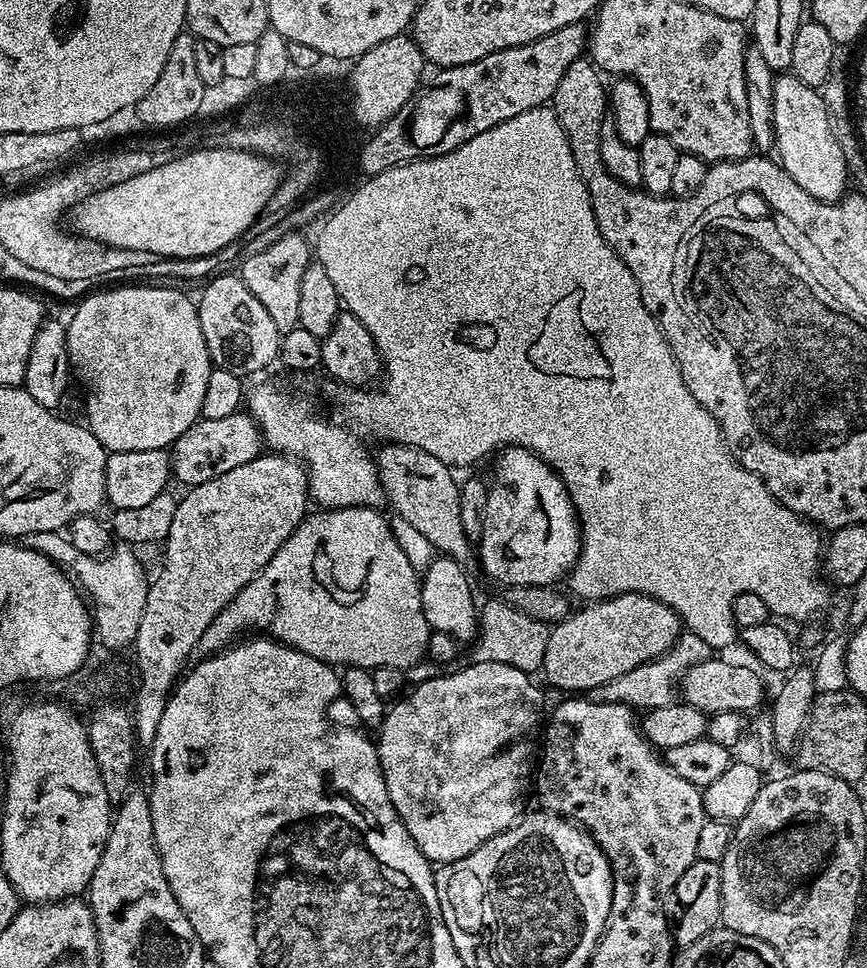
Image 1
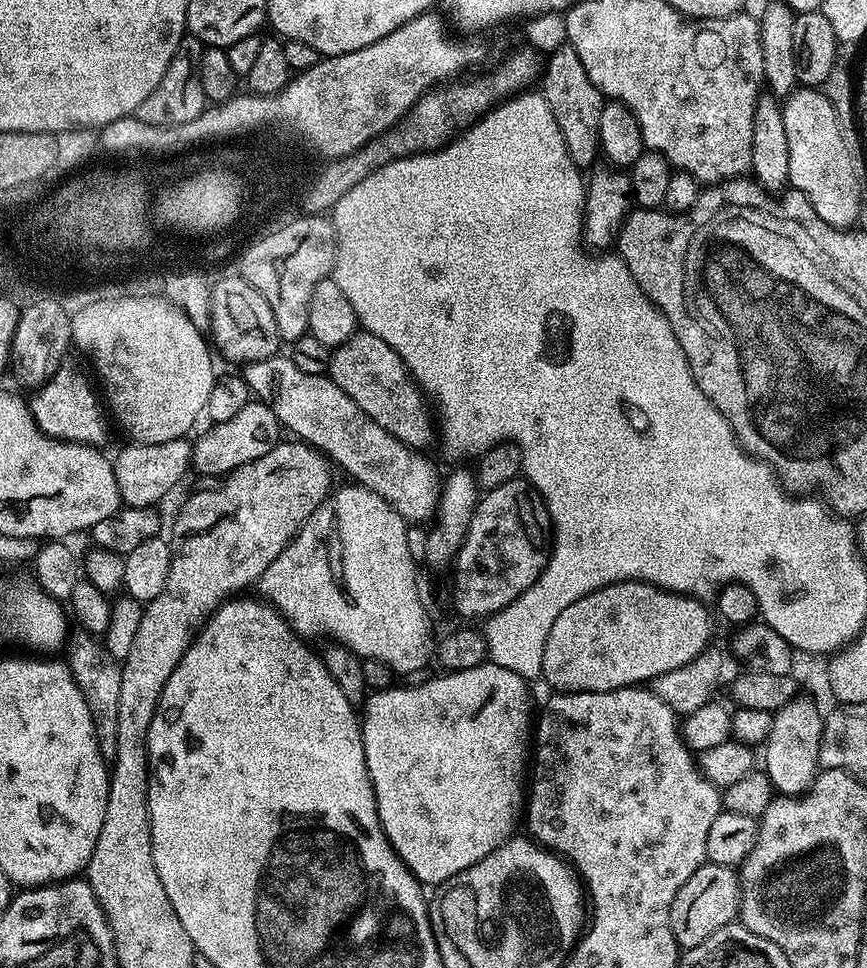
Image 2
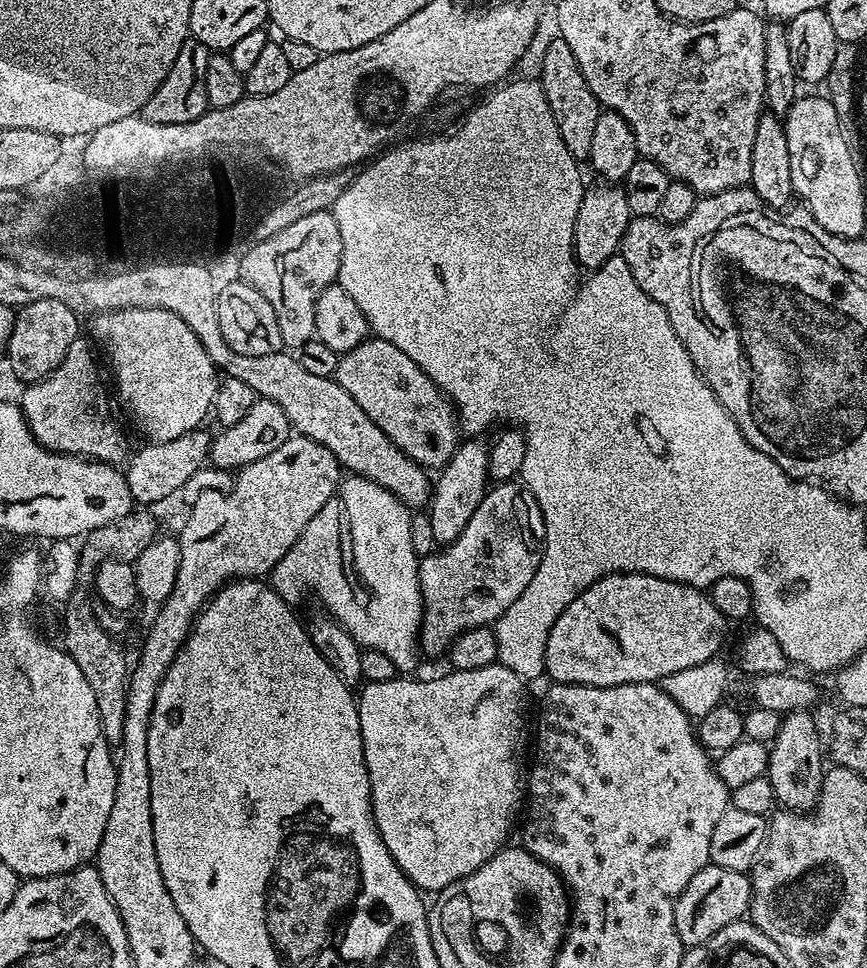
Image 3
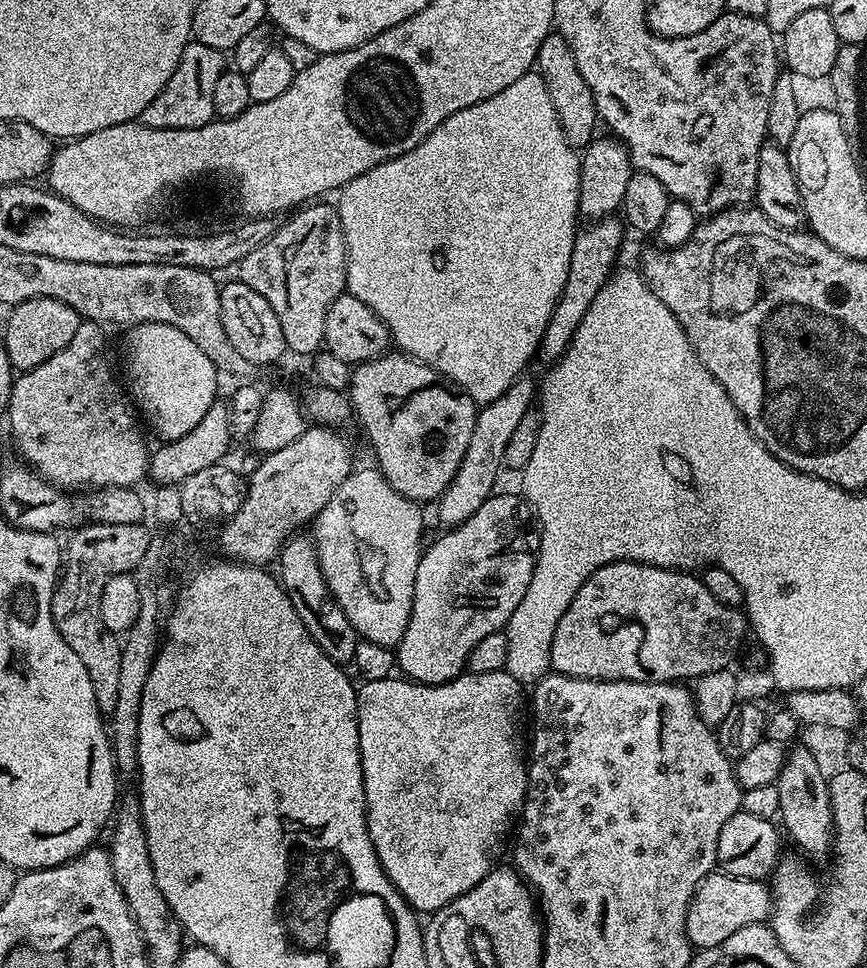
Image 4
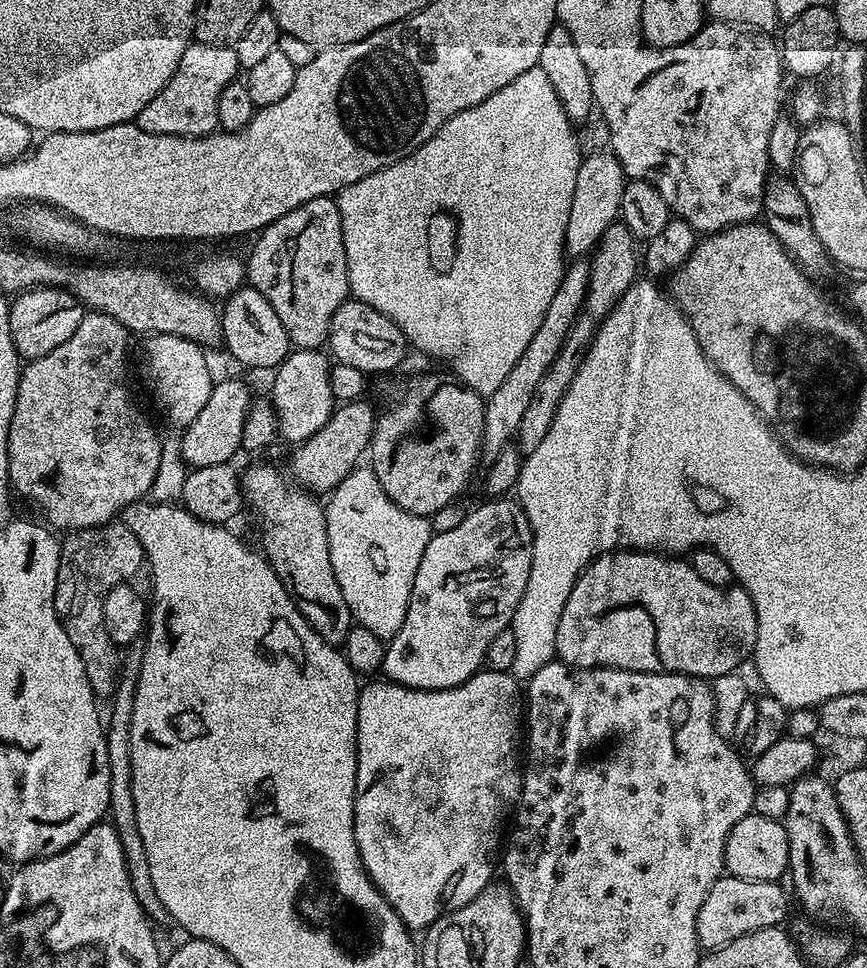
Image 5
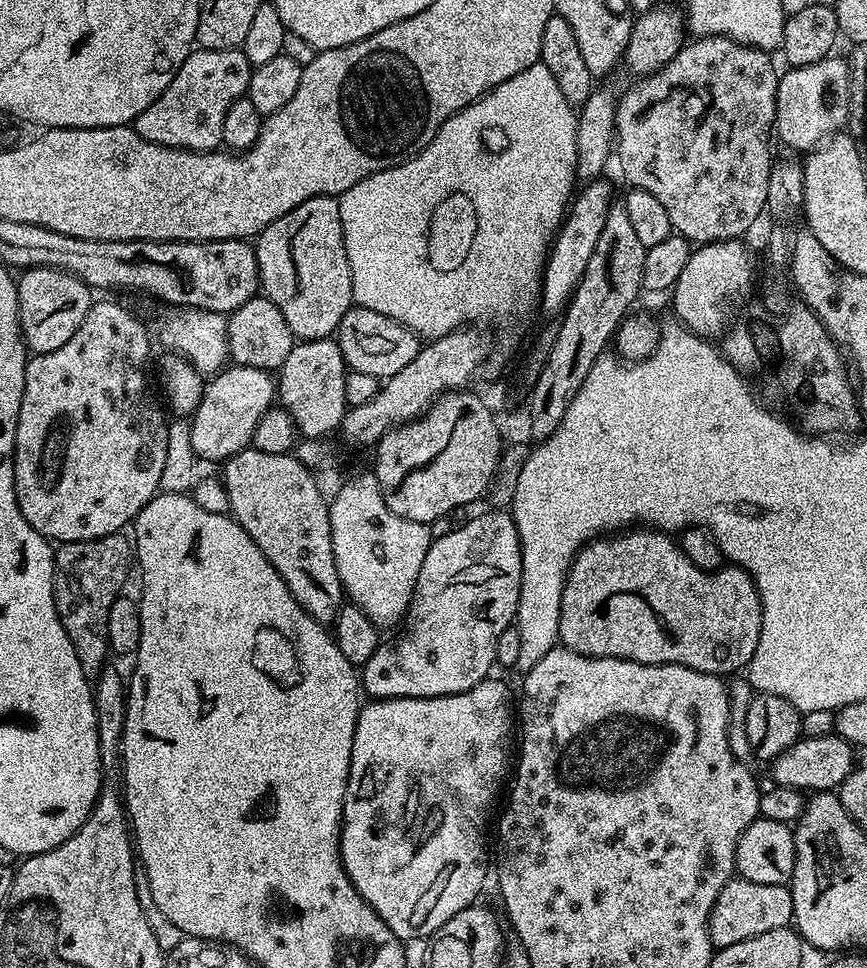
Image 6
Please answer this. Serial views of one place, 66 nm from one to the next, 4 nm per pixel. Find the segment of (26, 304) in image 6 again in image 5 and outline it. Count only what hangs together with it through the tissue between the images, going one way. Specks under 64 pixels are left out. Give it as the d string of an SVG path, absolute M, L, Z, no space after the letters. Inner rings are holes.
M37 287L22 291L11 301L8 309L10 318L10 334L14 340L16 352L25 361L42 358L42 354L50 354L54 346L62 346L74 330L78 330L78 322L82 322L85 309L71 293L62 288Z

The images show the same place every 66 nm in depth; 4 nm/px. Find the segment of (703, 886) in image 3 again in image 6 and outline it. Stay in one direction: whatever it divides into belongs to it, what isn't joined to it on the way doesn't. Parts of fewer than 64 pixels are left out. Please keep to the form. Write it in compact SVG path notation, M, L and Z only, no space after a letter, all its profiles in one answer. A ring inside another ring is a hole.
M733 878L718 894L708 919L708 933L712 939L713 949L734 946L734 942L746 942L766 930L778 930L793 923L794 902L791 887L783 884L763 884Z

